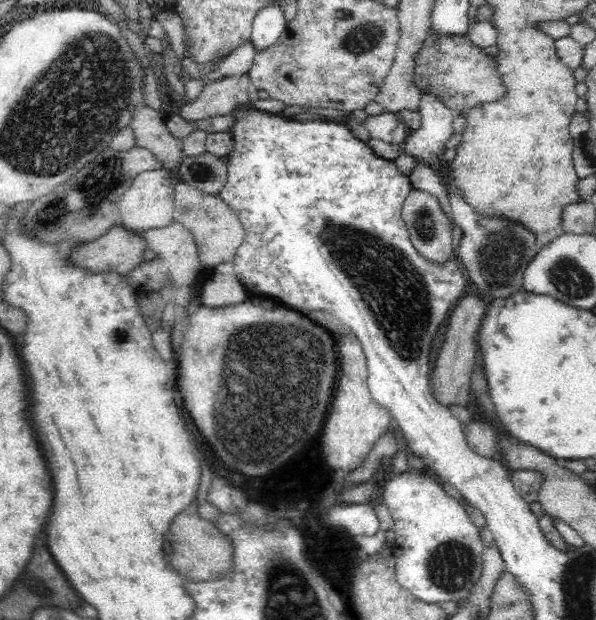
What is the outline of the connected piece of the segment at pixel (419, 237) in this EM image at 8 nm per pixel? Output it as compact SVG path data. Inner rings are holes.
M412 189L402 206L402 217L409 229L409 236L413 246L429 261L442 263L453 255L452 237L454 223L451 216L442 209L438 198L421 190Z

